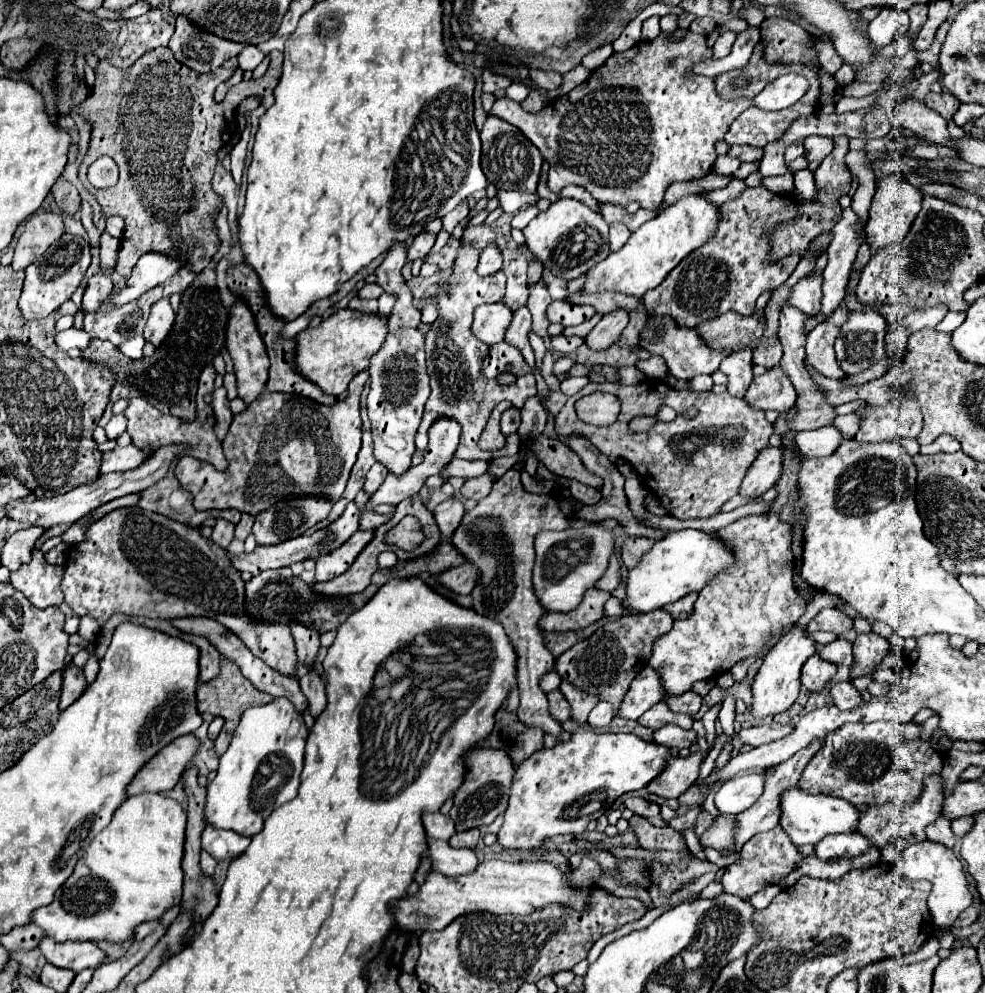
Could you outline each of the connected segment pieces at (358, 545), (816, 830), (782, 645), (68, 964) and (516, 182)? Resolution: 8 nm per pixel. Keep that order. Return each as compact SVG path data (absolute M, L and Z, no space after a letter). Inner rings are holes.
M359 530L345 542L345 546L339 546L337 550L333 550L329 554L321 554L317 558L317 566L315 566L315 580L327 582L327 580L343 574L349 568L349 564L353 564L359 550L363 550L371 538L373 538L373 532Z
M797 788L787 790L781 798L781 818L779 824L785 828L789 838L795 846L803 844L815 844L821 842L829 834L851 834L859 824L861 810L837 796L825 796L825 794L805 794Z
M793 626L789 632L785 632L779 642L767 652L761 668L757 670L755 682L753 682L753 714L755 718L765 718L779 714L787 710L799 696L801 690L801 668L807 662L809 656L817 652L817 642L807 636L805 626Z
M43 938L39 942L41 954L47 958L49 964L57 968L69 968L75 972L87 968L99 968L105 960L105 952L95 942L65 942L57 944L51 938Z
M489 114L481 130L481 142L483 142L481 168L491 184L495 184L497 188L507 188L507 190L525 190L525 192L537 190L543 158L537 146L533 146L517 126L511 126L499 116Z

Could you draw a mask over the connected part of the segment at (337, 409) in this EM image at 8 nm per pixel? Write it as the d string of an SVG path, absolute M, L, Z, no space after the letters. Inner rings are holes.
M359 372L347 388L347 398L333 406L323 406L311 398L295 394L263 392L247 406L243 414L235 414L223 440L229 468L217 472L209 462L193 456L181 456L175 474L185 490L193 494L197 510L235 508L257 516L273 504L303 496L295 482L313 482L321 496L337 502L345 490L349 472L361 448L361 416L359 398L369 372Z

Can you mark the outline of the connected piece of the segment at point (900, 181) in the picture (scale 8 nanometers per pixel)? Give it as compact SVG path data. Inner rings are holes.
M885 174L877 180L877 190L875 190L871 208L869 208L869 222L865 226L865 236L867 236L867 244L871 246L871 252L875 252L887 244L901 242L901 238L905 238L905 234L909 232L909 226L913 224L913 218L921 210L921 200L923 200L921 190L911 186L901 176Z

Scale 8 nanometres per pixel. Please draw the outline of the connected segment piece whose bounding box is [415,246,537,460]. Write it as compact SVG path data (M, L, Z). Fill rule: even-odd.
M469 246L459 248L459 254L457 254L457 260L453 266L453 274L449 278L449 288L439 292L439 298L437 298L439 316L433 322L433 328L425 336L425 350L427 350L427 358L429 358L429 376L431 376L431 396L427 400L423 422L421 422L417 436L415 436L415 446L419 450L425 450L427 428L431 426L433 418L437 418L437 414L449 414L449 416L457 418L463 426L459 450L455 454L457 458L463 458L463 460L473 460L473 458L487 460L487 456L517 454L519 452L519 436L517 434L507 436L507 444L499 452L479 450L477 438L479 438L481 430L485 428L485 422L499 400L511 400L517 408L521 408L523 402L537 392L533 374L525 374L525 376L517 378L517 382L511 386L501 386L501 384L497 384L497 380L481 378L481 358L485 358L487 348L483 342L477 342L477 338L473 338L469 326L473 320L473 310L477 306L503 300L505 274L497 272L489 278L481 278L475 272L477 260L479 260L479 254L475 248L469 248Z

